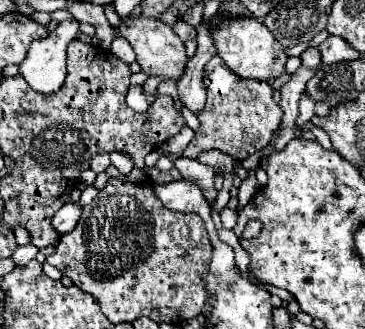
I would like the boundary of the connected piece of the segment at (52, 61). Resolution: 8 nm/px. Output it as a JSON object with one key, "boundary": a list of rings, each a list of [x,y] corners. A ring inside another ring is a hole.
{"boundary":[[[76,20],[60,22],[50,36],[34,40],[28,48],[28,56],[22,60],[20,76],[28,86],[42,94],[58,92],[66,78],[66,46],[78,32]]]}

